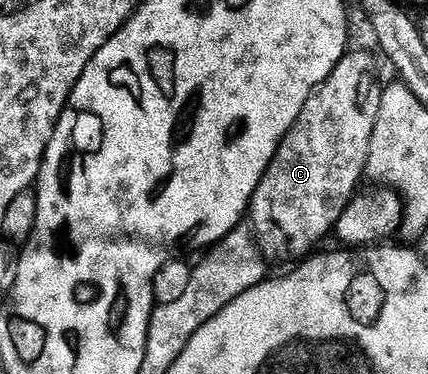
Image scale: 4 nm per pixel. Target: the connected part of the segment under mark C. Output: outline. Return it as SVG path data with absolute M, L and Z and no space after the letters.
M356 49L350 50L341 58L339 65L335 65L325 82L314 91L303 113L299 113L295 125L285 134L285 140L277 146L275 157L267 173L263 173L253 194L253 201L247 208L251 219L253 215L252 234L262 252L270 256L305 257L310 254L309 247L315 246L328 231L330 234L336 228L339 217L358 190L357 182L365 175L369 141L379 113L381 93L382 88L377 87L377 79L373 76L372 57L367 52Z

